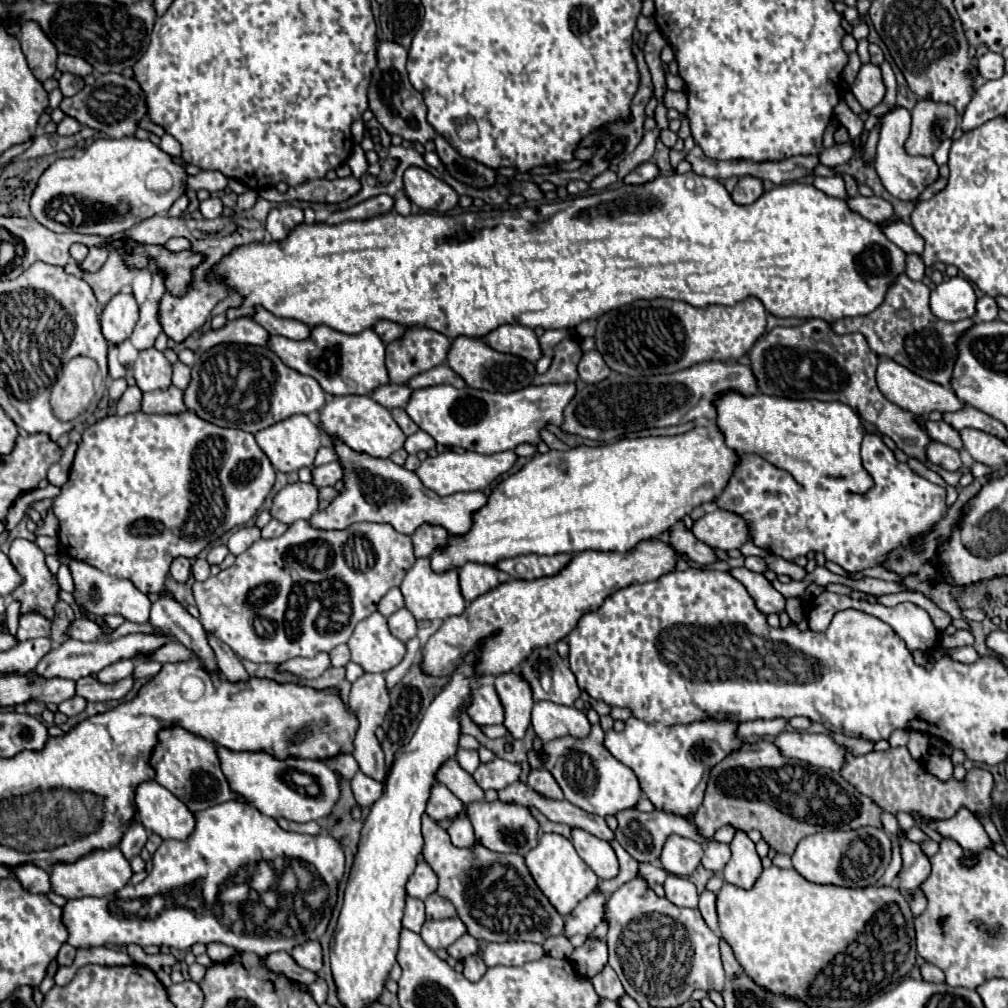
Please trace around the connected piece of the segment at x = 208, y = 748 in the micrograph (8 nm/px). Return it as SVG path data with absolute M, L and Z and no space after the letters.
M180 727L160 731L158 745L152 753L150 763L156 769L156 781L162 787L166 787L168 791L172 791L176 797L180 797L180 801L184 801L196 813L204 811L212 805L226 803L226 801L240 801L240 803L248 805L248 801L242 795L238 795L236 791L230 789L230 785L220 769L220 757L218 757L216 745L202 737L192 735Z

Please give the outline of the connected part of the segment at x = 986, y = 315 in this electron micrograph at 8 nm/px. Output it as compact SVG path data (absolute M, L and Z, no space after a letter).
M984 295L982 299L978 299L978 305L976 305L976 317L980 321L994 321L998 317L998 305L996 305L996 299L994 297L988 297Z

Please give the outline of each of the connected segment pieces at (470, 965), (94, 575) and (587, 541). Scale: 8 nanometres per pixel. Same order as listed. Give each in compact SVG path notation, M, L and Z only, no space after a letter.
M470 955L470 957L466 957L462 963L464 963L464 977L466 977L468 981L472 981L472 983L480 981L480 979L484 977L486 969L488 969L480 955Z
M76 559L70 561L68 567L70 567L72 577L74 577L76 603L86 607L88 613L92 613L96 617L100 617L100 615L122 615L126 621L132 621L132 623L148 623L152 603L130 581L106 575L106 573L98 571L96 567L92 567L92 565L84 563L84 561L76 561Z
M712 422L709 425L696 425L694 429L690 429L688 433L682 435L674 435L674 437L636 437L636 439L620 439L616 443L608 443L608 445L600 445L600 447L576 447L570 451L548 451L544 455L536 455L528 465L524 465L518 473L506 477L488 497L488 505L484 509L480 509L474 517L474 525L470 529L470 533L466 533L464 537L448 537L448 549L444 549L444 553L434 553L432 555L432 569L446 571L446 569L454 569L454 567L462 567L466 561L474 561L474 563L486 563L486 565L494 565L502 559L508 557L516 557L516 555L528 555L528 553L536 553L536 555L556 555L556 553L580 553L580 551L618 551L618 553L628 553L630 549L634 549L640 541L644 539L656 539L658 535L662 535L664 531L670 531L678 521L682 521L686 515L692 513L692 509L704 505L704 503L716 503L718 497L722 495L722 491L728 485L728 479L732 477L736 465L740 463L740 455L730 449L724 443L724 435L718 429L717 425Z

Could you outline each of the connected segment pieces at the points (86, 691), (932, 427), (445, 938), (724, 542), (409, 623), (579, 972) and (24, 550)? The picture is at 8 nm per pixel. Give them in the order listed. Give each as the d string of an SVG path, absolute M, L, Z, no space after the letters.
M82 677L80 681L76 681L76 693L92 703L120 701L132 689L132 685L134 685L134 677L126 677L112 685L100 683L100 681L96 681L96 677Z
M920 417L920 423L926 427L928 435L930 435L934 441L940 441L940 443L952 447L952 449L958 449L958 451L964 449L964 447L962 447L960 433L958 433L954 427L950 427L948 423L944 423L944 421L932 423L932 421L926 421L924 417Z
M460 917L442 919L442 921L426 921L420 935L430 949L446 949L456 939L466 933L466 925Z
M716 507L708 511L702 519L694 521L692 533L714 549L740 549L746 541L750 541L750 525L748 521L732 511L724 511Z
M400 609L394 615L390 615L388 617L388 627L390 627L390 633L404 643L408 643L418 633L416 619L412 617L412 613L408 609Z
M584 939L570 955L578 979L592 979L608 965L608 945L604 939Z
M14 539L10 545L10 553L8 553L14 569L20 573L22 583L12 591L12 599L20 603L20 615L28 615L28 613L40 613L46 619L54 619L54 607L60 601L60 585L56 581L56 575L50 573L50 569L46 567L46 555L44 551L26 539Z

